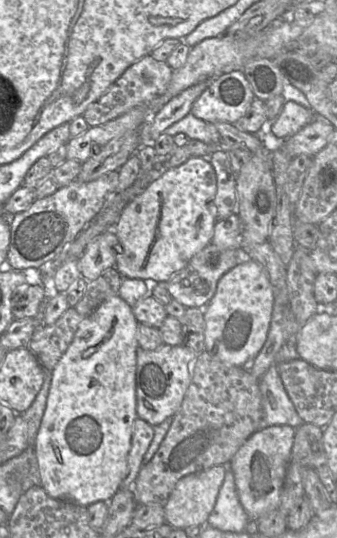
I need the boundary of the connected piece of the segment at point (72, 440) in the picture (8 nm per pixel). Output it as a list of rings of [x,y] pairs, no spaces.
[[[119,295],[105,300],[79,324],[74,338],[51,372],[51,384],[47,397],[45,412],[34,445],[35,462],[40,476],[40,486],[55,499],[70,501],[81,506],[89,506],[98,501],[109,502],[119,491],[122,481],[128,473],[128,454],[131,449],[132,428],[137,415],[136,370],[137,370],[137,326],[132,307]]]

